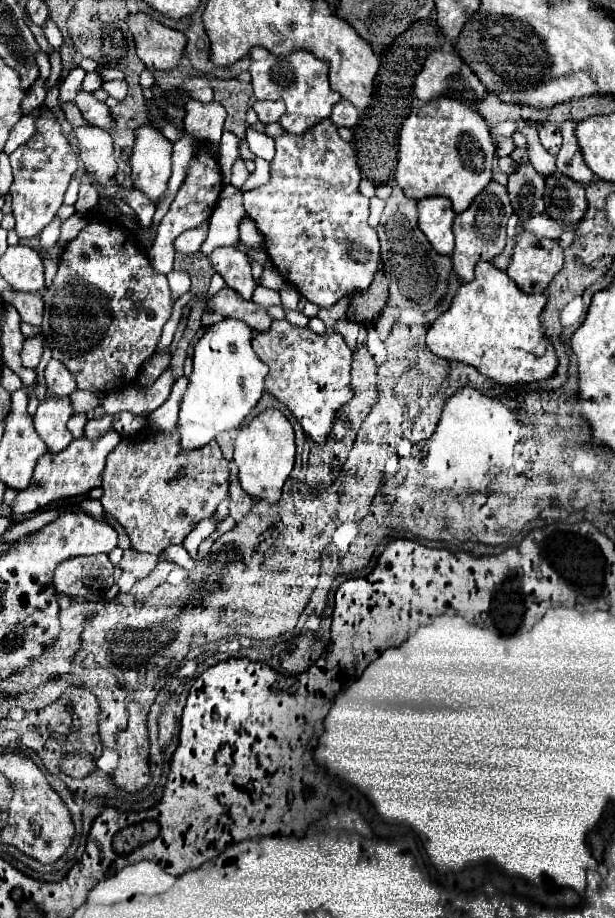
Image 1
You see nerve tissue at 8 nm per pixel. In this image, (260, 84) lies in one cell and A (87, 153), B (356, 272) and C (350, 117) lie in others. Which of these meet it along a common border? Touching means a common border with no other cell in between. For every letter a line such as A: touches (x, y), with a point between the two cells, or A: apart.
A: apart
B: touches (308, 129)
C: touches (332, 107)

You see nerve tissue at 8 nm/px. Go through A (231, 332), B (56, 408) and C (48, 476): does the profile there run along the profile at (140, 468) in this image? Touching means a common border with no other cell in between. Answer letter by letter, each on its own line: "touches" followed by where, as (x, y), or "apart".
A: touches (190, 448)
B: apart
C: touches (105, 460)

